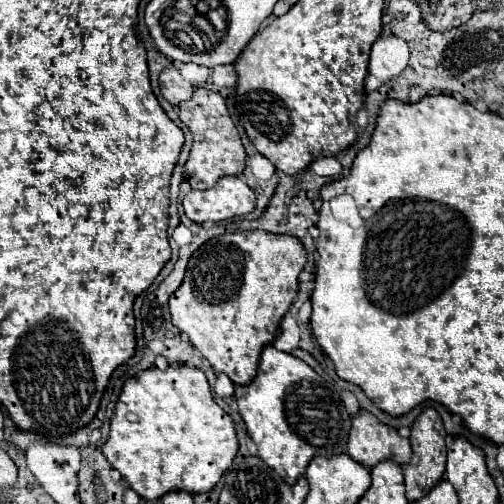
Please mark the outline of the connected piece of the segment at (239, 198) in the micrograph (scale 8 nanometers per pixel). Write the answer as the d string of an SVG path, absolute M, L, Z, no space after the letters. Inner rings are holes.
M238 175L222 177L212 189L184 195L184 213L194 223L220 223L224 219L240 217L256 207L254 191Z

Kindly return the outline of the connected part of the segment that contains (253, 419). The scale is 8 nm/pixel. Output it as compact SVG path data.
M268 345L262 353L256 379L250 385L238 385L234 397L248 435L258 447L258 457L288 485L294 485L304 475L312 457L334 457L346 451L350 415L342 399L312 367L290 353Z

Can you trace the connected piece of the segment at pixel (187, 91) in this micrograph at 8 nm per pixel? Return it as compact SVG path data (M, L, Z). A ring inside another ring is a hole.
M168 65L160 73L160 91L166 101L170 101L172 105L178 105L192 97L194 87L186 79L182 79L180 71L174 65Z

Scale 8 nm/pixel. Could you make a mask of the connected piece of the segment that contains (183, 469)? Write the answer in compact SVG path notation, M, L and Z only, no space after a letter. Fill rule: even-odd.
M168 365L168 369L164 371L160 371L158 367L140 371L136 377L124 383L112 415L110 435L102 445L102 451L108 463L116 471L120 471L120 475L142 499L160 499L170 491L210 491L220 481L224 471L232 465L238 453L238 439L230 415L214 403L204 371L188 365Z

